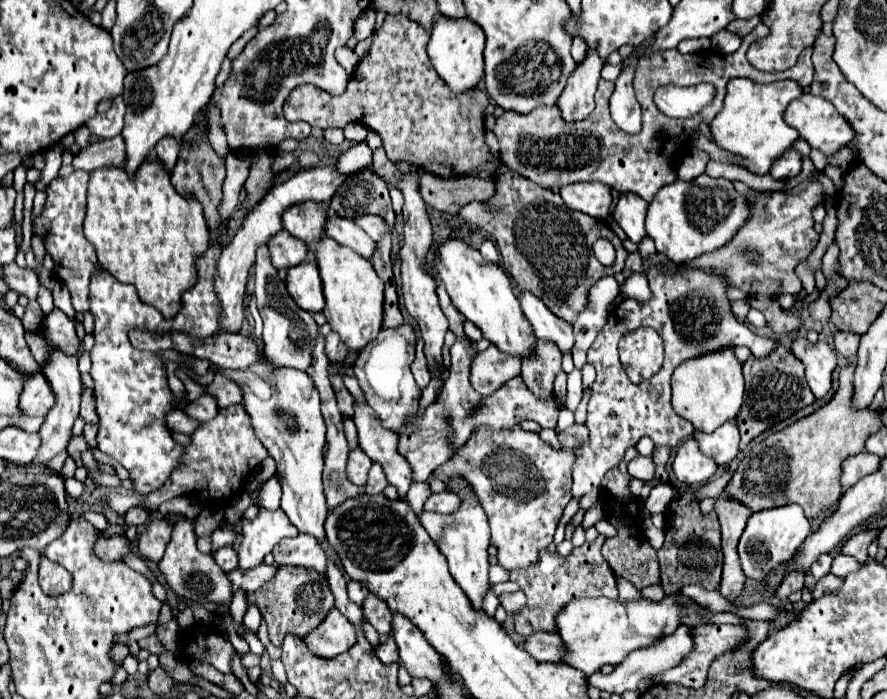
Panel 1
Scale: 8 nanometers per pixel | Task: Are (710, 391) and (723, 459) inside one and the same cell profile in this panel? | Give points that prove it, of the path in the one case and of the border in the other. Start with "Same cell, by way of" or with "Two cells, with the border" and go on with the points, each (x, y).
Two cells, with the border (694, 433), (711, 433), (714, 432), (717, 428), (720, 428), (723, 424), (735, 421)

